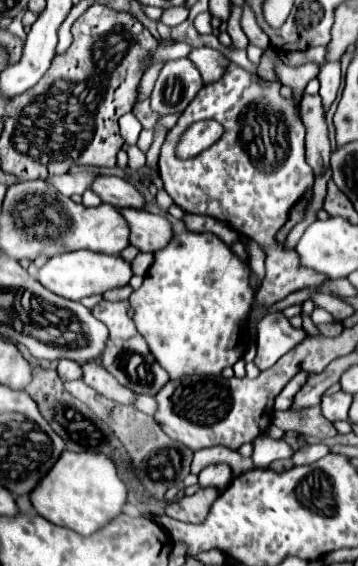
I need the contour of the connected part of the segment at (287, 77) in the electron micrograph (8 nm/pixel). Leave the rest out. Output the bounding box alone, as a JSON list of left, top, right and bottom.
[274,59,320,97]

